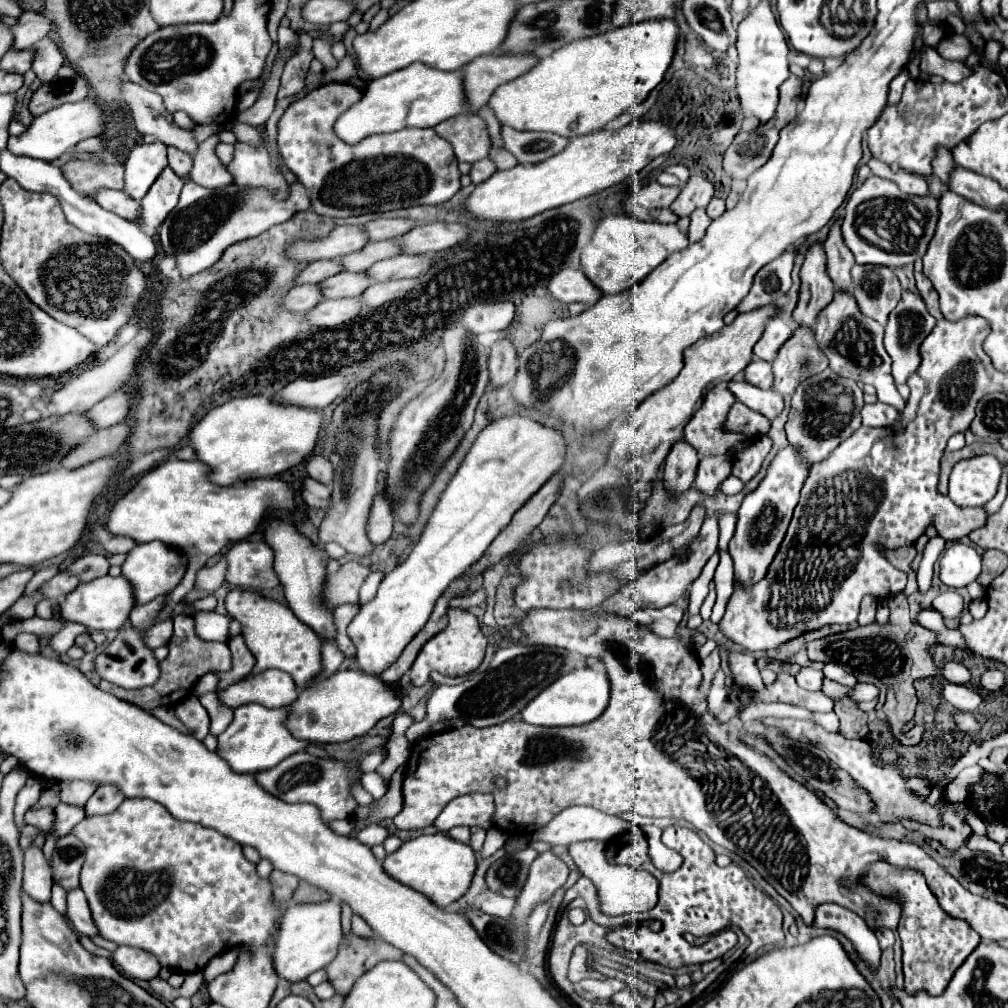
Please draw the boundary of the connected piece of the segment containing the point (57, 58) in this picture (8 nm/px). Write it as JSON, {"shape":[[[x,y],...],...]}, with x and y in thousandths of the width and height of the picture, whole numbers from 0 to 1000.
{"shape":[[[46,38],[40,42],[40,46],[34,48],[34,54],[36,54],[36,60],[34,60],[32,69],[36,71],[40,81],[50,81],[56,75],[56,71],[60,69],[60,65],[63,63],[62,52],[58,50],[58,46],[52,40]]]}

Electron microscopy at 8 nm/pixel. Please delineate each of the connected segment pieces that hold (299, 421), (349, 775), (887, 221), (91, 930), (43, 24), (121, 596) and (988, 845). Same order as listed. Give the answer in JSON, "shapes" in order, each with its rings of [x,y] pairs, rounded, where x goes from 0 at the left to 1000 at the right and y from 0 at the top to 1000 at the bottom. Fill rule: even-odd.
{"shapes":[[[[252,391],[232,395],[208,407],[188,429],[188,438],[196,456],[210,464],[208,476],[218,482],[228,482],[246,474],[276,472],[300,460],[315,438],[319,425],[319,409],[313,405],[300,405],[282,401],[270,393]]],[[[296,746],[296,748],[282,752],[274,762],[254,766],[252,770],[254,770],[254,776],[270,790],[274,790],[282,796],[308,796],[317,802],[319,812],[323,815],[329,815],[335,812],[351,810],[351,804],[355,798],[347,788],[347,778],[351,776],[351,772],[357,772],[357,768],[359,766],[353,758],[321,754],[321,752],[313,752],[306,746]]],[[[863,175],[849,187],[839,200],[839,216],[835,220],[837,242],[847,252],[849,262],[867,262],[893,266],[917,254],[923,238],[927,236],[933,216],[931,196],[925,192],[903,194],[877,177]]],[[[75,881],[75,885],[67,887],[67,907],[65,909],[77,927],[83,927],[89,931],[97,929],[95,917],[91,913],[91,907],[89,907],[89,901],[85,895],[85,889],[79,881]]],[[[24,12],[18,24],[12,26],[14,48],[34,48],[54,28],[54,20],[42,12]]],[[[101,571],[91,577],[77,579],[77,583],[65,591],[65,595],[58,603],[58,607],[63,615],[83,619],[89,627],[91,625],[117,625],[127,615],[127,609],[133,603],[133,599],[135,599],[133,583],[123,571],[117,571],[117,573]]],[[[970,809],[970,827],[964,827],[962,831],[960,831],[960,839],[964,841],[964,843],[974,843],[974,845],[982,845],[982,847],[994,847],[994,839],[992,837],[988,837],[988,835],[982,835],[980,831],[978,831],[978,820]]]]}

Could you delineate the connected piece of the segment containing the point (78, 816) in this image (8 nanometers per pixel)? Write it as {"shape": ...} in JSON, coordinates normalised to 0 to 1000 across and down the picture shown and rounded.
{"shape":[[[58,798],[56,800],[56,829],[67,827],[79,813],[83,813],[85,806],[81,800],[69,800],[69,798]]]}

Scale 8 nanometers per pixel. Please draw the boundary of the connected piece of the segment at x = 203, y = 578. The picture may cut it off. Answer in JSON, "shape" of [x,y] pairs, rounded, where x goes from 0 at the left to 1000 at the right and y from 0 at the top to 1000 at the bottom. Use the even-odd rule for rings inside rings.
{"shape":[[[218,556],[214,562],[210,562],[210,563],[198,563],[196,567],[194,567],[194,579],[192,579],[192,583],[194,585],[202,585],[202,587],[214,587],[218,581],[220,581],[220,577],[222,577],[222,567],[224,567],[224,560],[222,560],[222,556]]]}

